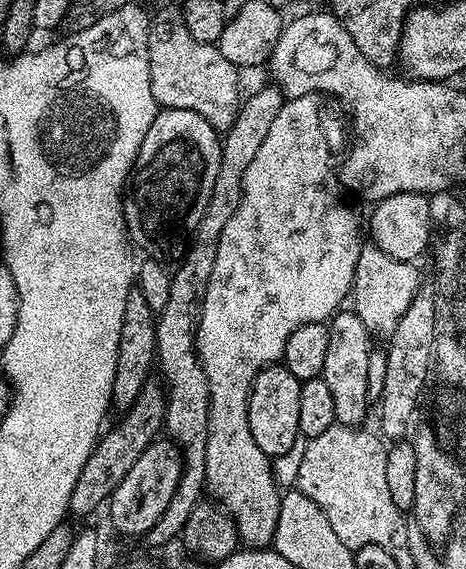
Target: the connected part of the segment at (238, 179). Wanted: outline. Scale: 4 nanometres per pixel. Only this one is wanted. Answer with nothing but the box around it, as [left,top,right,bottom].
[145,83,284,545]

